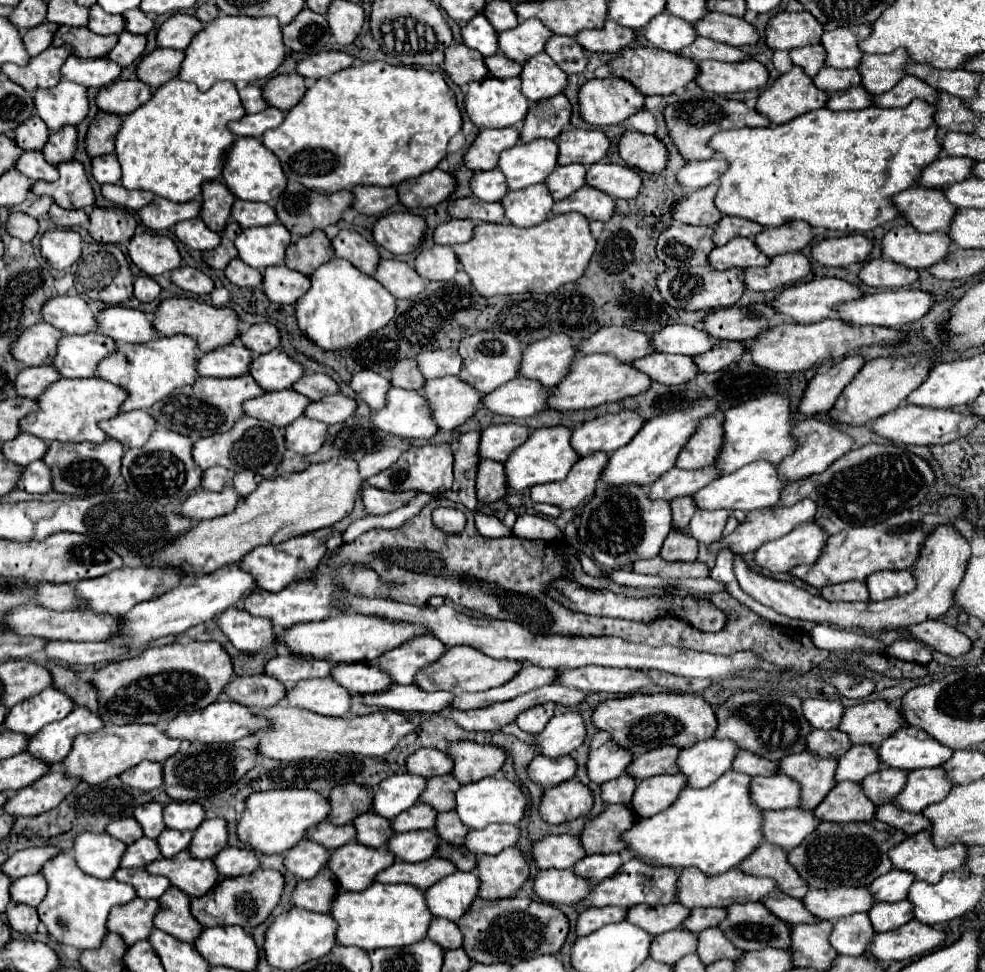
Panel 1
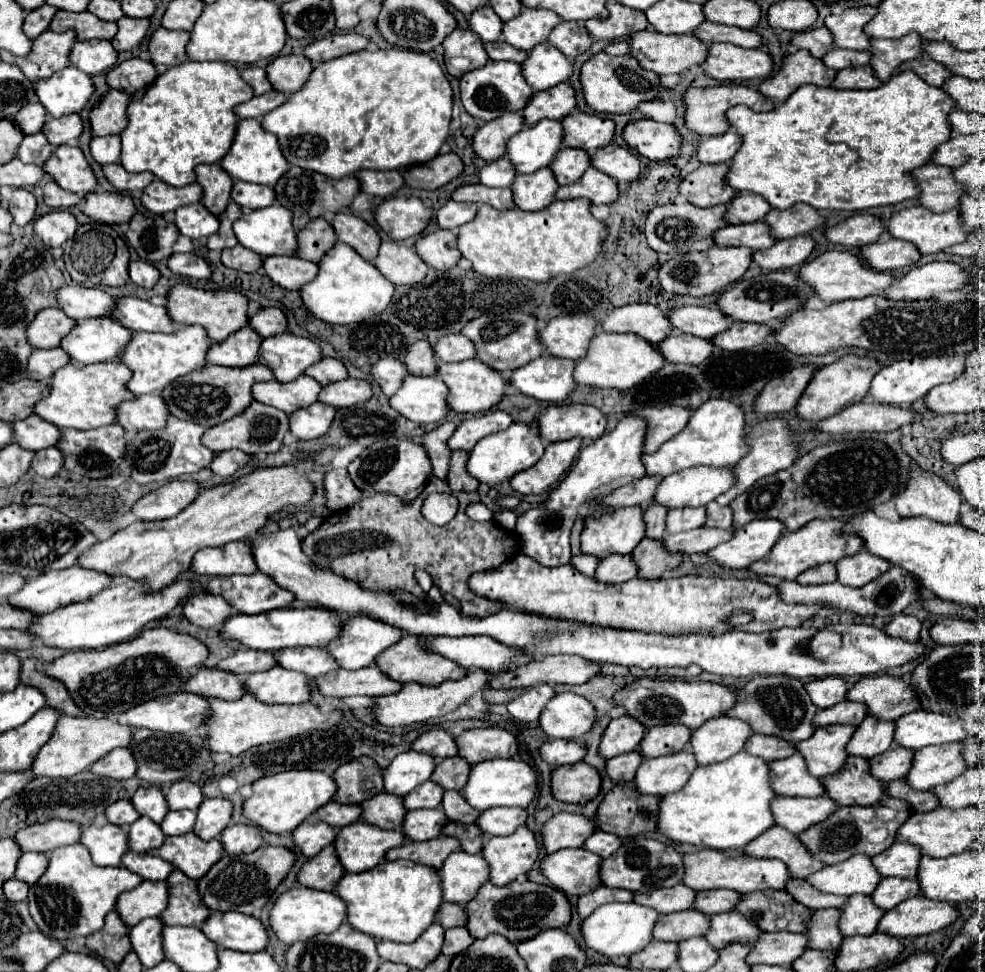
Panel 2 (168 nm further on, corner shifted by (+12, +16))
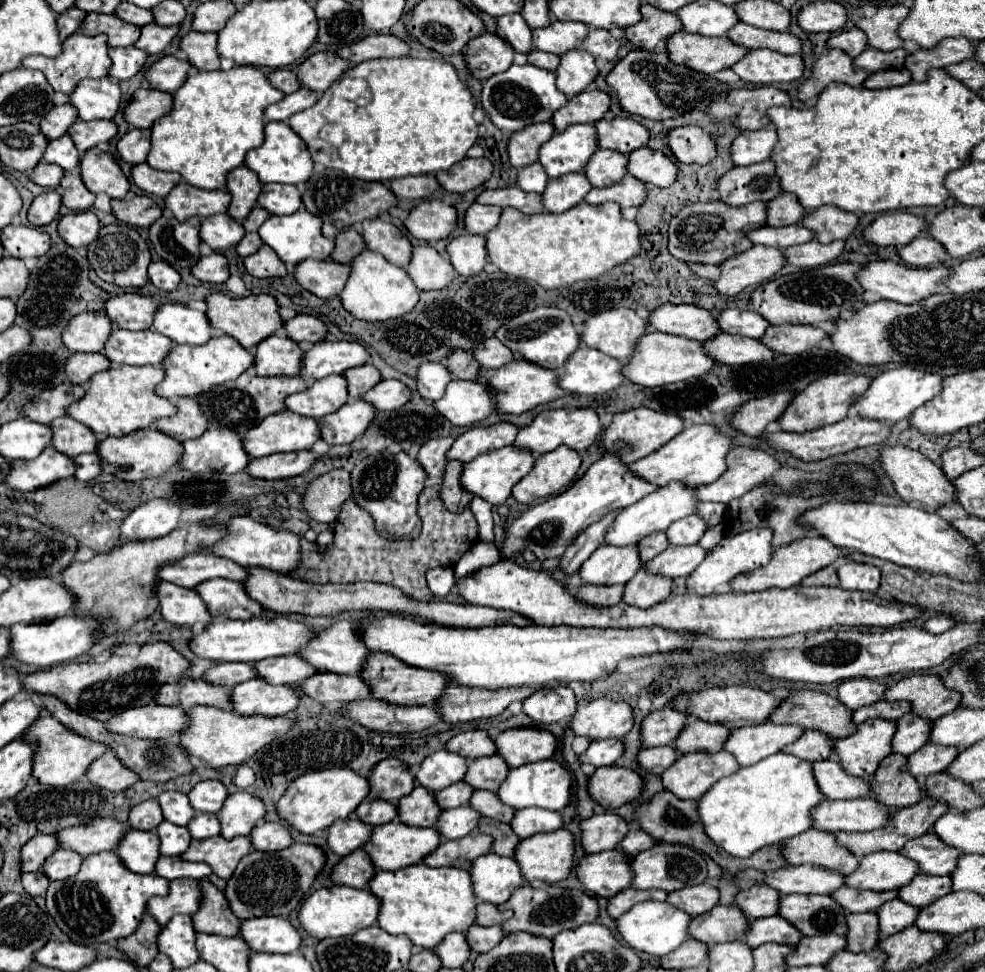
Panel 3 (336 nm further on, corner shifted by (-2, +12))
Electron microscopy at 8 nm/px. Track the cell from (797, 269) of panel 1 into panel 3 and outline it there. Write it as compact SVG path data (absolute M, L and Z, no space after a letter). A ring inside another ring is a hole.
M811 240L807 244L787 248L785 256L789 264L795 264L799 268L815 268L835 260L843 252L843 248L845 248L843 240L835 240L831 244L819 244L817 240Z

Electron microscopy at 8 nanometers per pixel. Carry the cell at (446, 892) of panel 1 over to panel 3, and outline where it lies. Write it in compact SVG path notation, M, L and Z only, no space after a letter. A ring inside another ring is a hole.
M495 852L475 860L469 872L473 878L473 892L481 902L503 904L509 900L513 890L525 884L517 860L499 856Z

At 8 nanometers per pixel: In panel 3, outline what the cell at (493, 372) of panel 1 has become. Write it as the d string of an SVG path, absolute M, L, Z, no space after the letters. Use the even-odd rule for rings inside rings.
M537 306L535 310L523 312L519 318L515 318L509 324L503 324L495 336L515 352L515 356L521 354L521 358L539 364L543 368L551 370L563 370L563 364L569 360L569 356L579 348L581 334L571 322L571 316L555 306Z

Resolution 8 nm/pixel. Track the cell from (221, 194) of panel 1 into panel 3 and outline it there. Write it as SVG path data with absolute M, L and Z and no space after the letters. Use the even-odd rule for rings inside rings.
M239 166L227 174L227 190L233 196L227 210L229 216L235 220L245 220L261 194L261 180L247 166Z

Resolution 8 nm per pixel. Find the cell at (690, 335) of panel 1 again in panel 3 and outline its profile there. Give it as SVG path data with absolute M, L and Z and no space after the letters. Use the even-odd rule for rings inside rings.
M733 308L733 310L723 310L719 314L719 326L723 332L729 332L729 334L761 338L769 328L769 322L753 310Z

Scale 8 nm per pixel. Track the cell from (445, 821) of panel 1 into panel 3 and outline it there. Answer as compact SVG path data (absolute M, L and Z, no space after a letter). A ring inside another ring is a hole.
M475 790L471 796L471 808L475 808L477 812L481 812L481 816L487 818L495 818L499 822L511 822L515 808L503 804L497 794L489 792L489 790Z

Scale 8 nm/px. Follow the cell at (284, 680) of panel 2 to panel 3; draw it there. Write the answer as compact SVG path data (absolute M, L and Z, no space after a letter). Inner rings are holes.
M247 680L241 682L237 686L233 686L231 690L231 712L237 716L253 716L253 714L261 714L261 716L285 716L291 710L297 708L299 704L299 694L295 688L291 686L275 686L271 688L271 684L263 684L263 680Z

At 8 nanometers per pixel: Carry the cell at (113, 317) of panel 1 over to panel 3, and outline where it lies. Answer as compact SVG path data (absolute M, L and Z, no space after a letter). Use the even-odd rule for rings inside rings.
M161 304L155 314L153 328L169 336L177 344L201 346L213 336L213 328L205 312L191 310L183 304Z

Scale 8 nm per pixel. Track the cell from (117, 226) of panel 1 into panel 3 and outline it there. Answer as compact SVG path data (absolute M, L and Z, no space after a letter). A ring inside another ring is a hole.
M131 196L129 200L113 200L111 206L119 222L137 228L149 228L163 214L163 210L149 196Z

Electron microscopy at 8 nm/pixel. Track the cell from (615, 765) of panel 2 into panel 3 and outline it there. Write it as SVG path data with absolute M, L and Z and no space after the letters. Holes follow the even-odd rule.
M655 746L655 748L643 748L639 752L639 762L643 768L655 774L663 774L675 760L679 752L673 746Z

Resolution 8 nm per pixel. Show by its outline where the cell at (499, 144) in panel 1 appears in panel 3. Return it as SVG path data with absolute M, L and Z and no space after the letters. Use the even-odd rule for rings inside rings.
M543 122L543 124L533 124L529 128L523 128L519 132L515 132L509 140L507 152L509 152L509 160L515 168L525 168L533 162L537 162L539 158L539 148L555 134L555 128L551 122Z

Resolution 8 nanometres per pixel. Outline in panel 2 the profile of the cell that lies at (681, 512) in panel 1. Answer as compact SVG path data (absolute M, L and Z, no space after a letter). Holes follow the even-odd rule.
M653 500L649 502L647 510L645 510L645 524L647 524L647 534L649 538L663 538L665 534L665 518L667 518L667 508L663 508L661 504L655 504Z

